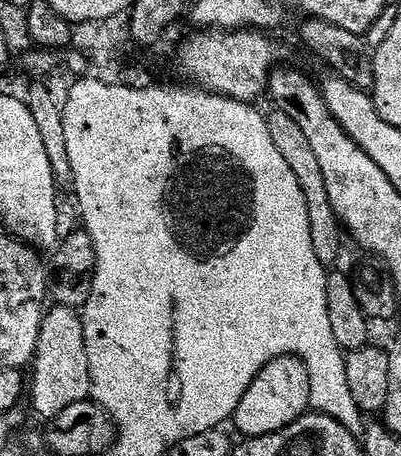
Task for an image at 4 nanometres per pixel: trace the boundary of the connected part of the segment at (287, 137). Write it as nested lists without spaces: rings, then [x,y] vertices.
[[[276,110],[270,113],[267,119],[271,139],[275,142],[279,154],[283,154],[287,166],[291,166],[291,171],[294,172],[299,187],[303,190],[303,198],[307,198],[307,218],[311,218],[311,243],[315,246],[315,258],[319,258],[319,262],[323,265],[333,266],[332,264],[341,256],[343,229],[331,206],[331,198],[327,198],[327,182],[323,182],[323,170],[319,167],[319,158],[315,158],[311,145],[307,143],[307,137],[304,136],[303,130],[299,130],[299,122],[287,118],[287,114]]]

